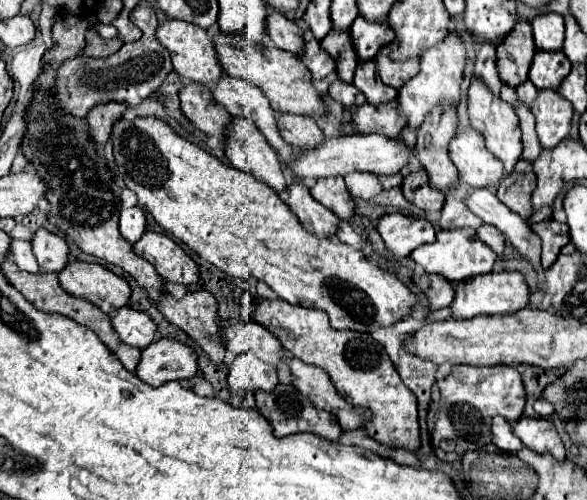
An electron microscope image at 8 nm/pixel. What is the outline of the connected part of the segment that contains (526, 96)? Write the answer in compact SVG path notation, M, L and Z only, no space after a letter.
M526 81L522 87L518 87L518 99L520 99L520 103L524 103L528 109L530 109L530 105L532 105L532 101L536 99L536 95L538 95L538 89L536 87L532 87L530 85L530 81Z

